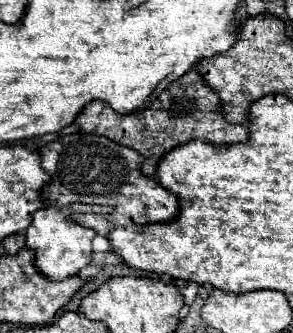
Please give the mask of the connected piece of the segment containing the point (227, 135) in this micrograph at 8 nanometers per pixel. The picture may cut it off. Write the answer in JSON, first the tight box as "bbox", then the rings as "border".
{"bbox":[75,68,249,176],"border":[[[191,68],[185,76],[177,80],[177,100],[173,102],[171,110],[165,108],[145,108],[133,114],[117,114],[105,102],[89,102],[85,110],[75,120],[83,132],[87,134],[101,134],[115,140],[121,146],[137,150],[145,156],[141,166],[145,176],[155,176],[157,164],[175,146],[181,146],[193,138],[203,138],[211,144],[237,144],[249,140],[249,126],[247,124],[229,124],[221,114],[221,100],[213,92],[213,88],[203,80],[203,76]]]}

